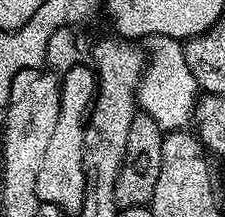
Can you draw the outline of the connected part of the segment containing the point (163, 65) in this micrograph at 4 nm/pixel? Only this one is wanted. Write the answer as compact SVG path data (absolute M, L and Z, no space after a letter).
M153 37L149 45L149 64L137 90L138 108L165 131L187 129L192 124L201 90L193 79L193 71L189 71L189 63L185 63L183 45L173 37Z

